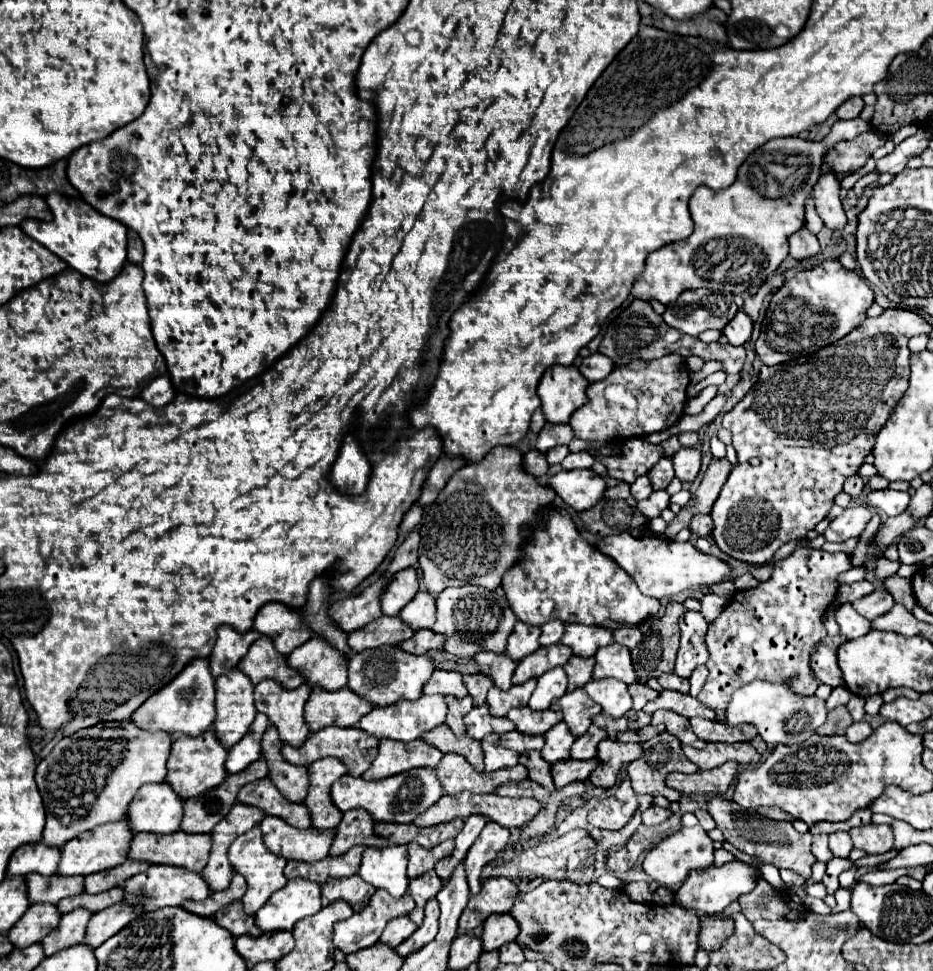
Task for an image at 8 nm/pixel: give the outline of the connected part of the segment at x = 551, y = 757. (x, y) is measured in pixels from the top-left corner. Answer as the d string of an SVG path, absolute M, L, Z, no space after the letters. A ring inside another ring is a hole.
M561 721L555 727L551 727L551 731L547 731L545 741L547 743L541 749L541 755L549 763L555 763L559 759L569 759L569 753L571 753L571 745L575 741L575 735L569 731L567 723Z

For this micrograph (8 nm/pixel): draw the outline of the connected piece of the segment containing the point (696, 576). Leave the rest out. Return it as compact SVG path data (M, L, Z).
M631 533L611 535L611 537L603 537L603 541L597 547L635 579L643 595L655 599L671 597L691 587L719 585L723 581L731 581L733 575L733 567L729 563L721 561L715 555L701 553L691 543L669 543L653 535L643 535L643 537L633 537Z

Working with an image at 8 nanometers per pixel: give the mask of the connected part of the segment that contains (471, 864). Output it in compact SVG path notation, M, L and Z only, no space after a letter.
M487 821L481 835L477 837L477 841L471 845L467 859L465 859L465 871L467 871L469 889L473 895L481 887L479 873L481 873L483 865L493 861L497 857L497 853L507 845L507 841L509 841L509 829L495 821Z

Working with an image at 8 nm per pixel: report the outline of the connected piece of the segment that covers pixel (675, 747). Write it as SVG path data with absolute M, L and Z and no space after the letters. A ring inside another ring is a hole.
M663 731L663 733L659 733L659 735L655 735L653 739L649 739L649 741L643 743L643 755L641 755L639 759L635 759L635 761L627 767L627 771L629 771L629 777L631 777L631 783L633 783L635 793L663 795L663 797L667 797L669 801L679 801L681 795L679 795L677 791L671 791L671 789L665 785L667 773L671 773L671 771L695 773L695 771L699 771L699 767L695 767L695 763L691 763L691 761L683 755L683 751L681 751L681 741L679 741L675 735Z

